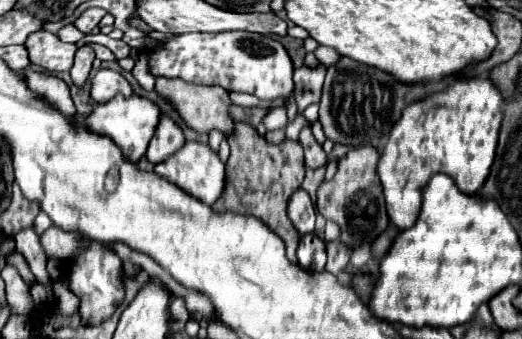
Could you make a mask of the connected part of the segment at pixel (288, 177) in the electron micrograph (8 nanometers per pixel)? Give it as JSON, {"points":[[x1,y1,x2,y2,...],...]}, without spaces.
{"points":[[236,123,234,137,228,137,228,141,230,141,230,159,226,163,226,185,222,197,214,203,212,209,216,213,234,211,258,217,284,241,288,261,296,263,296,247,300,241,300,233,290,223,286,215,286,205,290,195,304,181,306,167,302,147,298,145,298,141,290,139,286,139,280,145,272,145,264,137,260,137,252,125,246,123]]}

